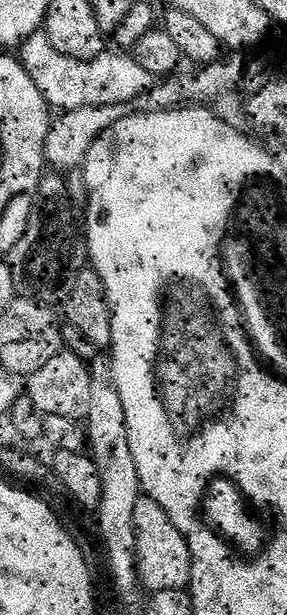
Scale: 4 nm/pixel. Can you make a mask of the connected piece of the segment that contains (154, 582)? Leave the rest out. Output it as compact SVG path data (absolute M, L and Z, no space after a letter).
M146 496L137 498L133 504L132 524L135 529L135 568L138 581L148 586L148 591L181 590L191 580L191 553L187 541L177 532L173 520L157 504Z

